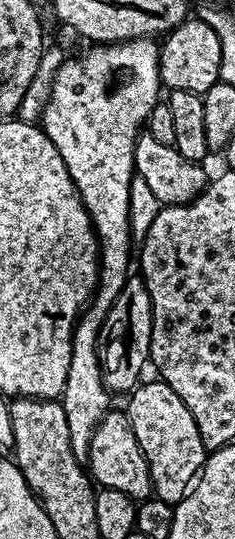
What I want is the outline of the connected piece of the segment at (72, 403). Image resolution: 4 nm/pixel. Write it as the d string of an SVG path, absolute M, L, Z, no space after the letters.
M153 38L148 39L129 39L123 43L107 43L105 45L90 45L87 46L87 51L83 55L78 55L75 59L67 58L58 67L54 73L54 80L50 82L50 96L46 99L46 105L42 108L40 116L40 126L46 132L46 136L52 141L52 145L56 145L56 149L60 149L60 157L64 159L64 165L68 169L68 173L74 182L74 188L78 191L79 198L82 199L83 206L86 207L87 214L90 215L90 224L94 227L94 234L98 238L98 246L100 248L100 270L98 272L98 285L92 296L92 302L81 312L80 318L74 325L74 336L70 344L72 345L72 359L68 365L68 377L64 381L64 389L60 396L60 402L64 409L64 417L68 421L68 433L72 441L72 453L79 459L85 460L90 453L90 442L92 441L92 433L100 425L100 421L106 412L111 410L112 399L111 392L106 390L102 383L102 366L98 364L98 334L102 328L103 321L106 320L108 309L112 309L112 305L116 301L116 297L120 293L122 286L126 284L130 267L130 239L132 240L132 232L130 230L130 183L136 178L134 170L134 147L138 144L138 136L143 134L146 119L152 113L154 106L160 101L160 88L162 87L162 78L158 73L158 49L159 44Z

